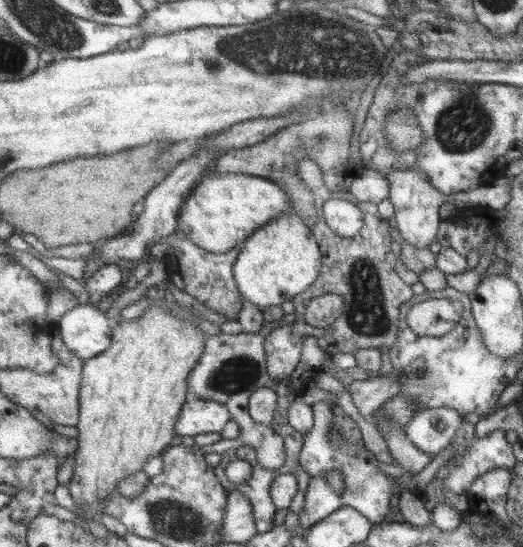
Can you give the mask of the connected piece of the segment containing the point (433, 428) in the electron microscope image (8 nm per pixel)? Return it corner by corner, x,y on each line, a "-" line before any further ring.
450,408
422,409
406,426
407,437
420,450
437,455
448,447
463,419

